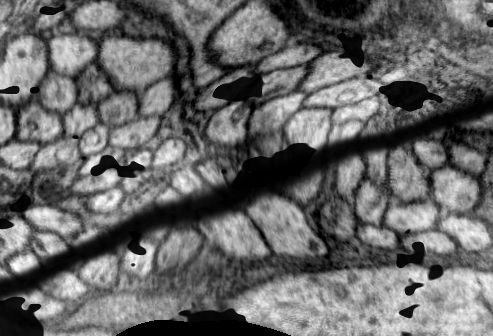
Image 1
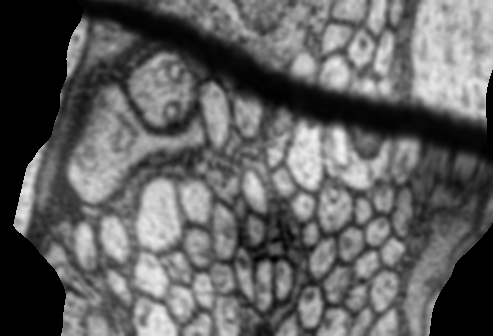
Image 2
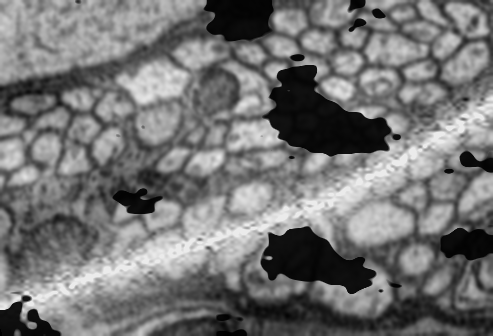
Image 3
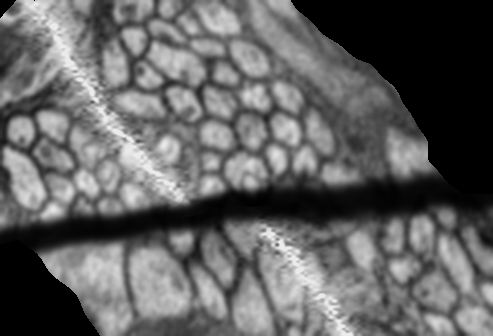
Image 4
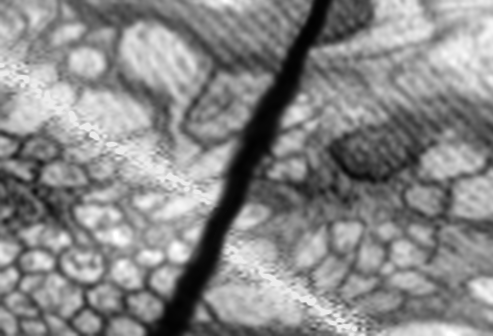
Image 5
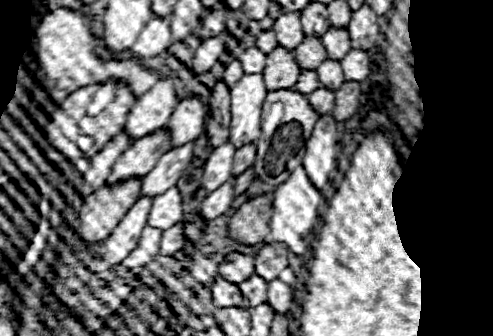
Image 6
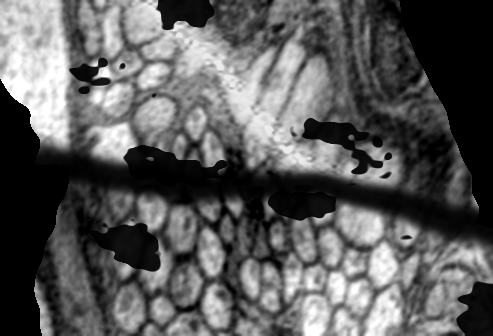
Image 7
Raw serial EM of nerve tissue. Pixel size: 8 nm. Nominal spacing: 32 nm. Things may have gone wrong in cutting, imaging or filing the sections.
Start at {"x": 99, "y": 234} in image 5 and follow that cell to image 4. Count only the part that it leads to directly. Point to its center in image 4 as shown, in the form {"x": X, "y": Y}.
{"x": 168, "y": 145}

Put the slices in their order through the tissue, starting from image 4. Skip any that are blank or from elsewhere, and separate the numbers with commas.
4, 1, 2, 7, 6, 3, 5

